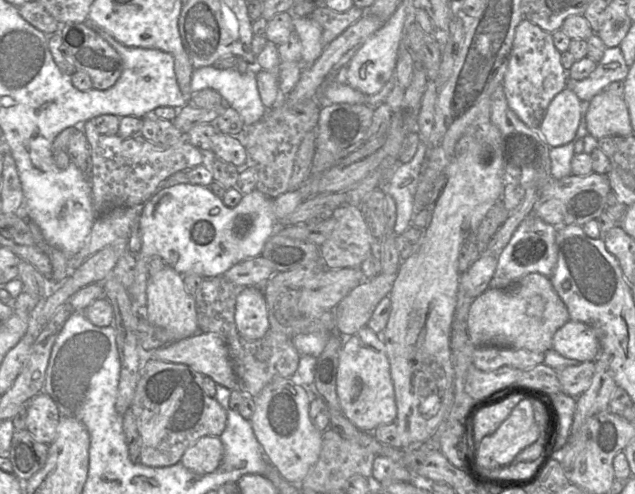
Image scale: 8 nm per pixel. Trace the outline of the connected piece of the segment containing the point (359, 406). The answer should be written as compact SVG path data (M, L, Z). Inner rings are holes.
M367 325L350 336L341 336L336 393L344 416L359 430L372 433L377 427L395 423L397 407L390 363L381 335Z

